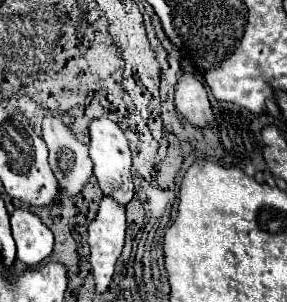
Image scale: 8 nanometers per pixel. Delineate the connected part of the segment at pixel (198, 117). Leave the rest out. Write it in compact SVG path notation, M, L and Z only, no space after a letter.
M186 72L178 78L174 100L176 108L184 114L184 118L190 124L204 128L212 120L212 106L208 102L206 84L198 80L194 74Z

